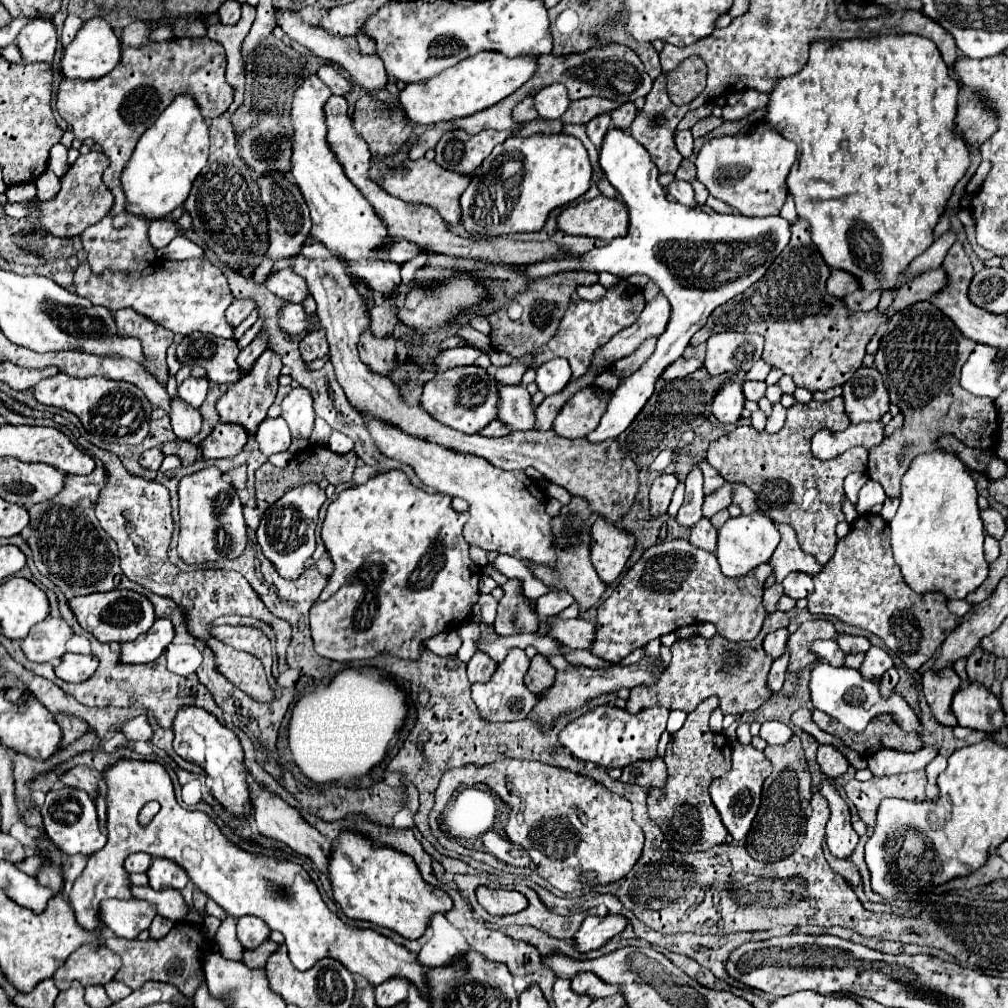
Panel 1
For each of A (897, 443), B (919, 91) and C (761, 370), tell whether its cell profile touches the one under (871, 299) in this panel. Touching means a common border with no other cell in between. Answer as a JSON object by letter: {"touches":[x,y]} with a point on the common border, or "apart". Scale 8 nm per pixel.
{"A":"apart","B":{"touches":[871,292]},"C":"apart"}

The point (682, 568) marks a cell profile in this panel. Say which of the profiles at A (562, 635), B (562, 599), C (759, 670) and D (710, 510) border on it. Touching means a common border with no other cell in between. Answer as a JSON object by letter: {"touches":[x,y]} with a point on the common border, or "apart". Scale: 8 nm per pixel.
{"A":{"touches":[594,637]},"B":"apart","C":{"touches":[746,640]},"D":"apart"}

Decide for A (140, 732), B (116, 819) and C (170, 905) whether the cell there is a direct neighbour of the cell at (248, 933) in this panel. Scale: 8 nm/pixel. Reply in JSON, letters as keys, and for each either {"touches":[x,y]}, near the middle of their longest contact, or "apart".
{"A":"apart","B":{"touches":[259,918]},"C":"apart"}

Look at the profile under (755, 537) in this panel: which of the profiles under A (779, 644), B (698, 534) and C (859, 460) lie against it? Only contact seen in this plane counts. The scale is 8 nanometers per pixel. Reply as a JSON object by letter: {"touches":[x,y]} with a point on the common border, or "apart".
{"A":"apart","B":{"touches":[716,541]},"C":{"touches":[766,515]}}

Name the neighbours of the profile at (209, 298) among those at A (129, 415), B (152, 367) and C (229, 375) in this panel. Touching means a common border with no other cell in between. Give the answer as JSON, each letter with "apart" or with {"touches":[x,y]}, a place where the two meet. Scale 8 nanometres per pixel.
{"A":"apart","B":{"touches":[148,319]},"C":{"touches":[206,332]}}

